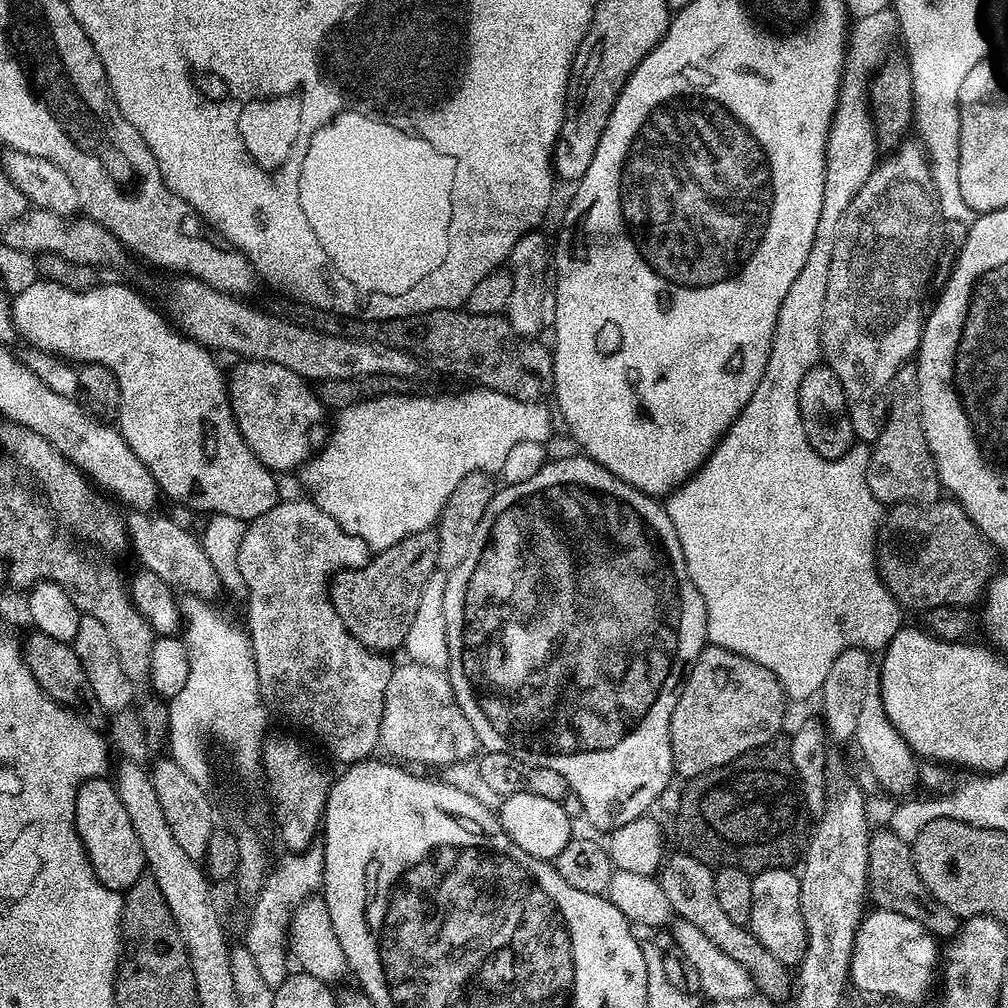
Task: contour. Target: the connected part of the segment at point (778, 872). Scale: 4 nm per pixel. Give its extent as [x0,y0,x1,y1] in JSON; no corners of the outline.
[747,868,808,969]

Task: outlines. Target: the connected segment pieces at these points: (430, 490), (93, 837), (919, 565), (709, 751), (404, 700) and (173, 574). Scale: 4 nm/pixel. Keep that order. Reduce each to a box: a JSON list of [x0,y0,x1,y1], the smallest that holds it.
[[303,387,554,550],[76,778,145,894],[876,498,998,614],[670,643,786,778],[379,663,478,768],[126,511,220,598]]

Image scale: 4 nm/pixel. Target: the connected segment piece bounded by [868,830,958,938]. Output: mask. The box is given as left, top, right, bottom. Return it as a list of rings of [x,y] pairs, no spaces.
[[[887,830],[873,831],[868,838],[868,896],[877,909],[903,914],[906,918],[914,918],[927,932],[937,938],[951,938],[958,931],[958,918],[930,890],[926,890],[926,882],[918,878],[918,870],[914,866],[912,846],[902,842],[898,834]]]

